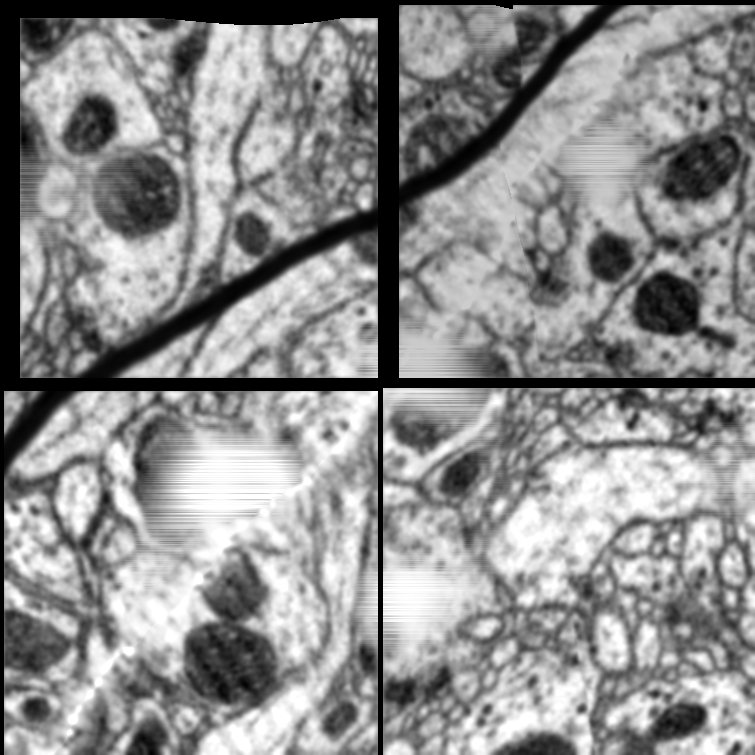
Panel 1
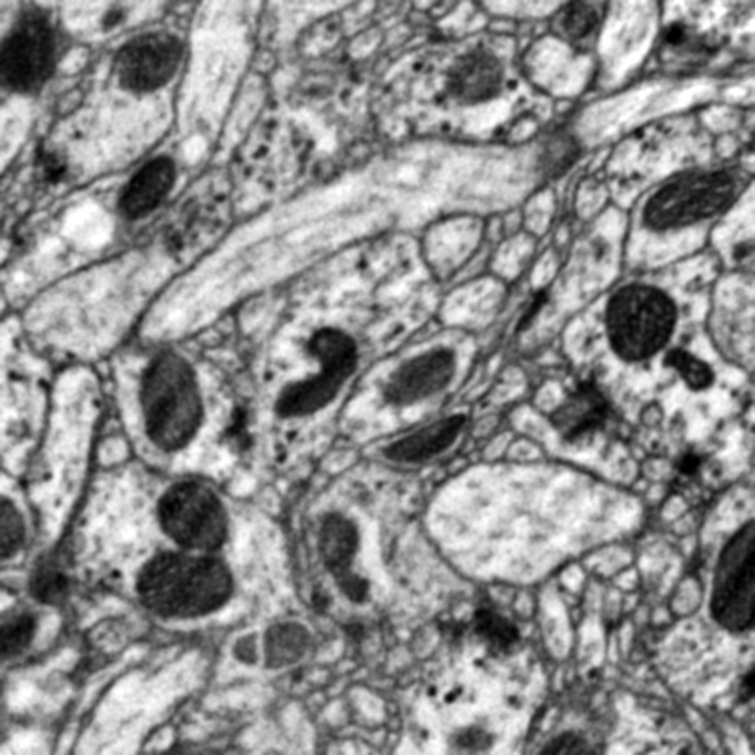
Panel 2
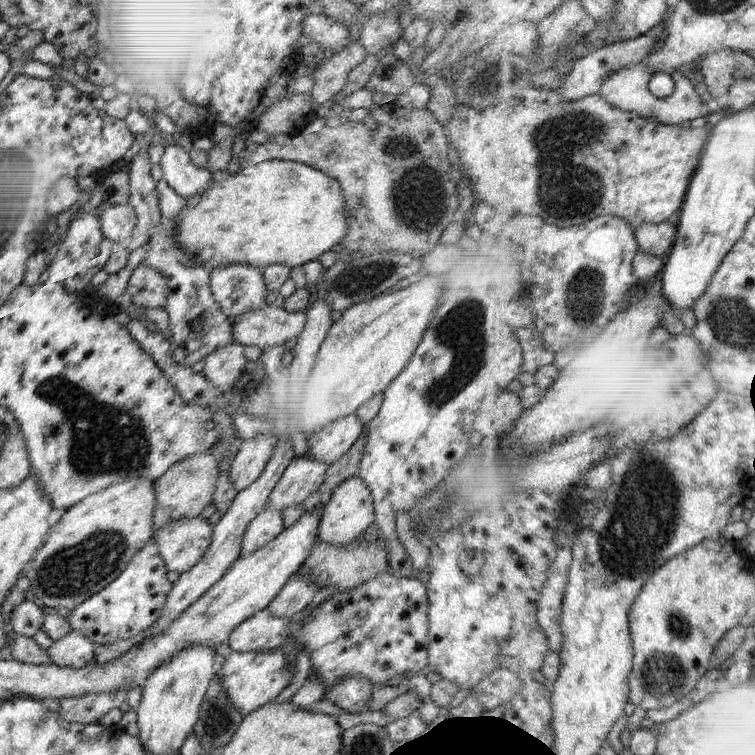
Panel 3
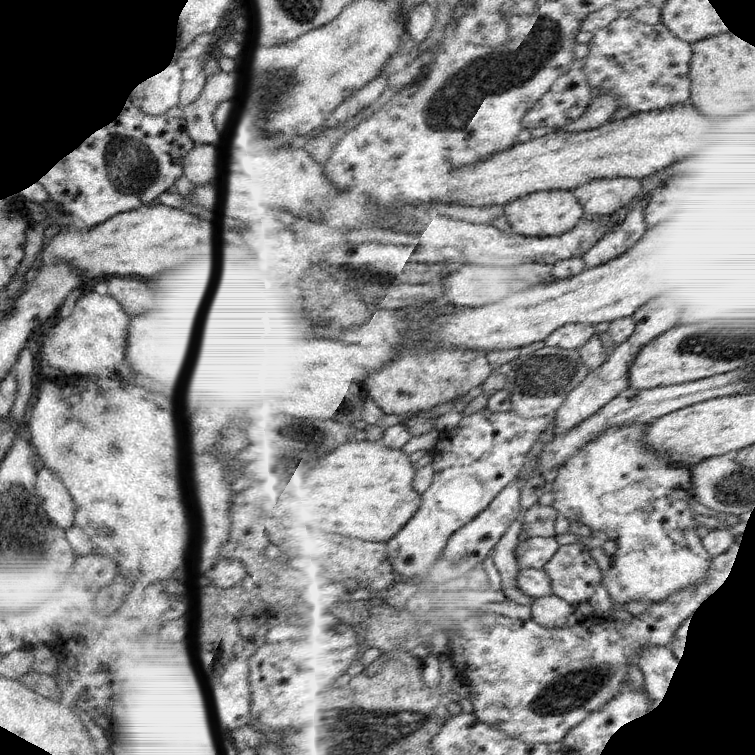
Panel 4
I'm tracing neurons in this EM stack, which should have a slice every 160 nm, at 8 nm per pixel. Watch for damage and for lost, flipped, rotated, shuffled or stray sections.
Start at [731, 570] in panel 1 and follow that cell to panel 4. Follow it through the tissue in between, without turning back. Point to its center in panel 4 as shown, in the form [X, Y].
[551, 611]

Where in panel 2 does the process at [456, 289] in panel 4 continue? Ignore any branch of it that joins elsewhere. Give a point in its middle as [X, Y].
[474, 304]

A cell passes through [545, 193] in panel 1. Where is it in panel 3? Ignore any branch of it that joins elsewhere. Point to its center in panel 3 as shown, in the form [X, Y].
[269, 525]

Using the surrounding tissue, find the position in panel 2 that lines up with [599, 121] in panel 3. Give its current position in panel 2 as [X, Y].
[167, 594]

